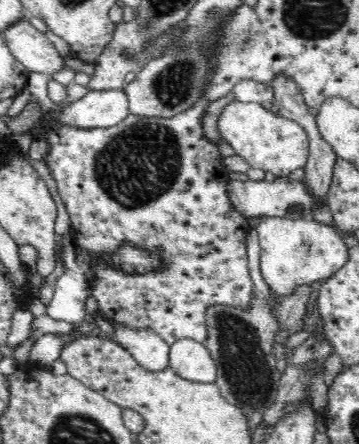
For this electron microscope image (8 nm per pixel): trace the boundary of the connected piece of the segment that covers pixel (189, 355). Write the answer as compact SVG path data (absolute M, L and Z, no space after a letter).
M178 338L171 342L169 367L189 381L214 384L214 362L205 345L193 338Z

